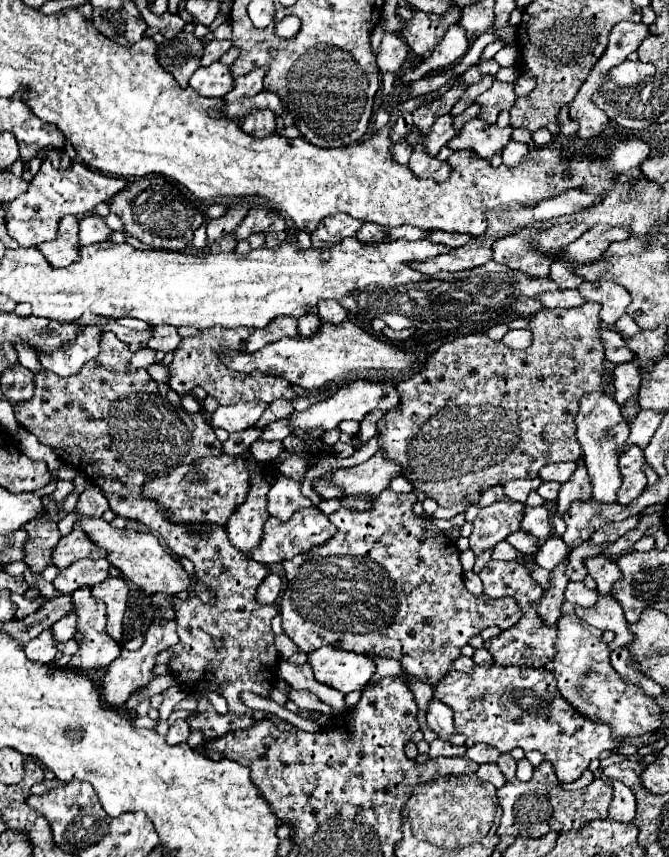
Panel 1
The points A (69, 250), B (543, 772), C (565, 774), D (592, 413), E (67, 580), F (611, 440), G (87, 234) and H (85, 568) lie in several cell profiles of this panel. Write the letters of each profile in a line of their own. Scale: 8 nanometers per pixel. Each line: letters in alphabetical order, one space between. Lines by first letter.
A
B
C
D F
E H
G

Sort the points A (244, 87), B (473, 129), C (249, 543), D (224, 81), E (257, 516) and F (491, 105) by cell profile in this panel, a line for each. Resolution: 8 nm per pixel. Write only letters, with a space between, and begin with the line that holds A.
A
B
C E
D
F

